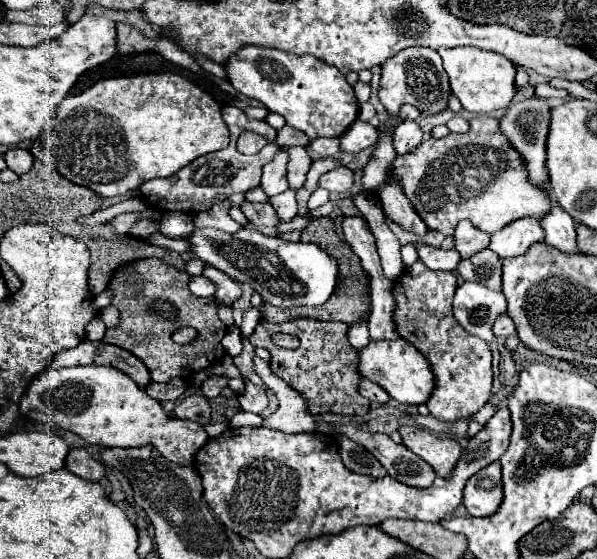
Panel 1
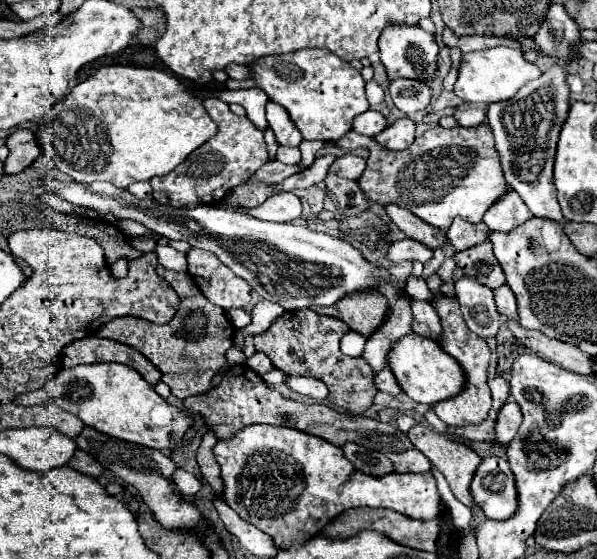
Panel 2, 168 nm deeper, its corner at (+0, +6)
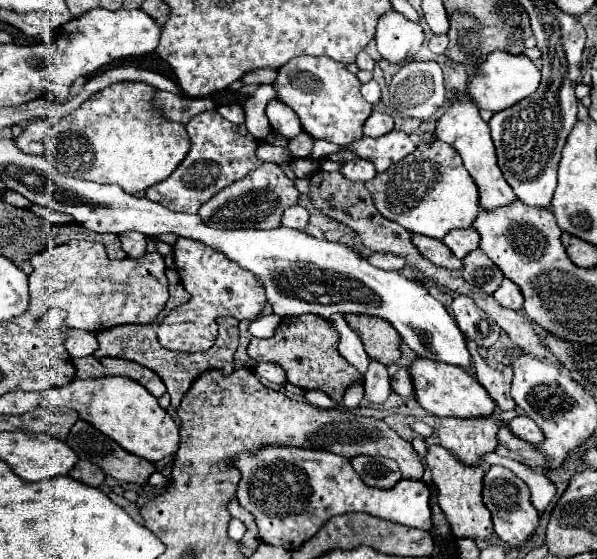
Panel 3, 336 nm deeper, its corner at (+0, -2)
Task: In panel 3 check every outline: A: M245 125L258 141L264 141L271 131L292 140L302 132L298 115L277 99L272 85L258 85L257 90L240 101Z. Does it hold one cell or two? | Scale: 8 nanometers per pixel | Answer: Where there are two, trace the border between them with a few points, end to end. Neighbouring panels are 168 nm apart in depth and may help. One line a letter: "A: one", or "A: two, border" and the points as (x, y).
A: two, border (276, 99), (273, 98), (265, 107), (267, 120), (273, 130)

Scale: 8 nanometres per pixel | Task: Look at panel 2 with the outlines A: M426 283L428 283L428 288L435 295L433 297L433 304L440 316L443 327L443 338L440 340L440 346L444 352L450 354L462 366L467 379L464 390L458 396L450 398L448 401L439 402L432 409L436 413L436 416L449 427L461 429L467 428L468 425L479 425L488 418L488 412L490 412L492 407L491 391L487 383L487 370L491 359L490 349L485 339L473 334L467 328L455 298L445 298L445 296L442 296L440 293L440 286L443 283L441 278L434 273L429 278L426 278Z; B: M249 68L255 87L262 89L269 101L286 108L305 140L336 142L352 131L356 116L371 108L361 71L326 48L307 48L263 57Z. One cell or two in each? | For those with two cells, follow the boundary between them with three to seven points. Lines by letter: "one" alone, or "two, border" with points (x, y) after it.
A: one
B: one

